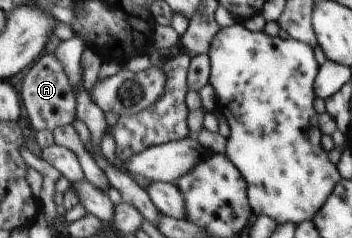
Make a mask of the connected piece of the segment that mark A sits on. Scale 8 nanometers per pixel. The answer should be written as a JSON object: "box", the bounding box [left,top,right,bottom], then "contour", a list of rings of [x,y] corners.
{"box":[21,54,76,131],"contour":[[[56,54],[42,56],[25,75],[21,84],[21,100],[28,110],[32,126],[37,130],[54,131],[56,127],[72,125],[76,119],[75,87]]]}

